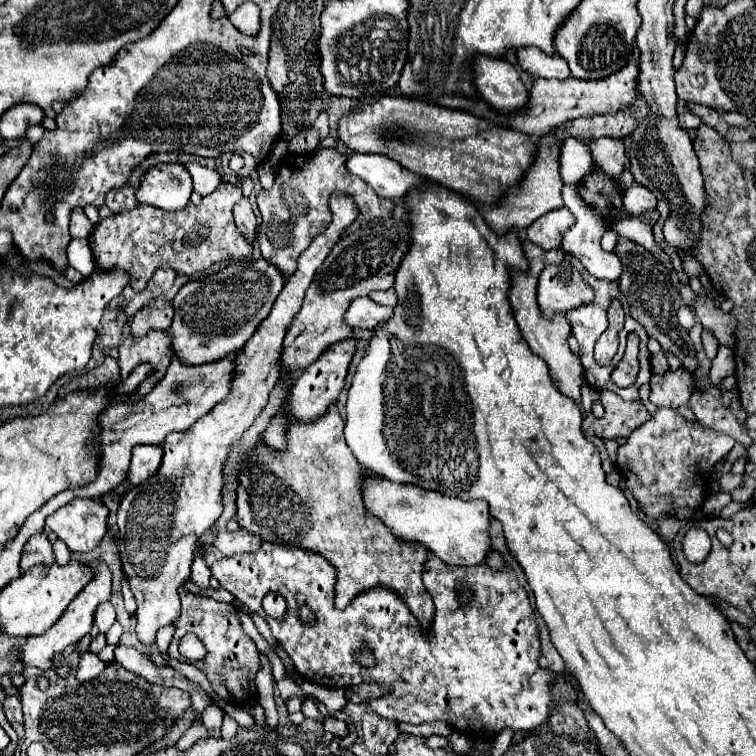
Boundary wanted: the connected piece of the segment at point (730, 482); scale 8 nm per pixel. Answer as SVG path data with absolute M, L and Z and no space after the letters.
M728 473L728 475L722 475L720 477L720 487L722 487L722 491L726 491L726 493L730 493L732 489L738 489L738 487L742 487L742 475L734 475L734 473Z

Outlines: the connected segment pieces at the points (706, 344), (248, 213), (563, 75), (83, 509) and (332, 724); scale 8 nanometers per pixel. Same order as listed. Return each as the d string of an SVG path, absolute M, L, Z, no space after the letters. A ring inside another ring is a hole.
M703 329L701 337L706 356L710 360L714 359L717 355L719 347L717 339L706 329Z
M242 197L234 205L234 219L236 219L236 225L238 225L240 233L244 233L244 237L250 241L250 245L254 245L254 239L256 239L256 217L254 217L254 211L252 211L252 205L250 205L248 197Z
M536 47L520 49L516 51L516 55L520 61L520 67L532 73L534 77L544 77L544 79L568 79L570 77L568 63L558 55L546 55Z
M72 499L46 519L50 531L66 543L70 551L92 551L106 535L108 509L94 499Z
M326 717L324 719L324 729L330 731L334 737L346 737L348 735L348 723L346 721L340 721L336 717Z

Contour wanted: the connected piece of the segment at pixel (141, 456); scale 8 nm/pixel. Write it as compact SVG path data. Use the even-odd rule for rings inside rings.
M136 445L132 449L132 463L128 469L128 481L138 485L154 475L162 461L162 447L156 445Z

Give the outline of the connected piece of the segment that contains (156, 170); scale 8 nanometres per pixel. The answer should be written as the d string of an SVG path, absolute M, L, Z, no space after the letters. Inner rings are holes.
M162 163L148 169L136 191L138 203L166 211L184 209L190 203L192 177L182 163Z

